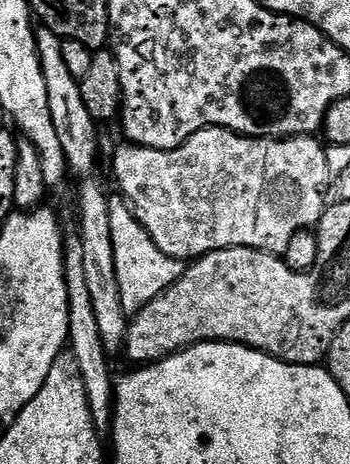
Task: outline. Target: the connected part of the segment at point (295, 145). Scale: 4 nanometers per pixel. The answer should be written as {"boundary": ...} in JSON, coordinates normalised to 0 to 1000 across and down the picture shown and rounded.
{"boundary":[[[600,272],[589,280],[560,284],[523,315],[500,323],[437,323],[380,310],[349,310],[326,332],[326,384],[337,390],[346,425],[354,429],[383,470],[434,509],[446,534],[480,552],[511,560],[551,560],[583,547],[603,547],[611,539],[640,534],[731,534],[769,547],[806,552],[823,534],[834,509],[860,496],[906,489],[909,476],[937,450],[937,386],[946,381],[943,353],[931,347],[931,315],[906,295],[866,293],[860,297],[709,297],[697,289],[677,289],[626,272]]]}

